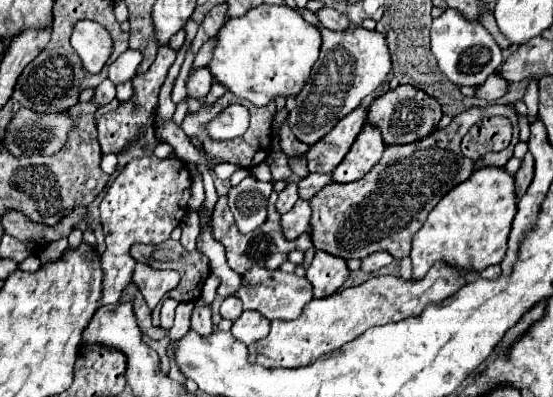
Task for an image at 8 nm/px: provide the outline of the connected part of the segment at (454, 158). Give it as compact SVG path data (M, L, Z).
M493 104L485 108L469 108L467 112L455 116L447 128L435 130L415 144L387 144L383 158L359 182L331 182L321 192L317 192L309 200L313 210L311 238L315 248L333 256L341 256L345 260L363 260L365 256L379 250L389 252L397 260L409 256L413 236L423 226L427 214L449 190L453 190L457 184L465 182L473 174L475 162L463 156L459 144L469 128L485 116L505 116L513 126L513 140L509 148L487 154L489 166L505 166L507 160L513 156L513 146L519 142L517 114L513 106Z

